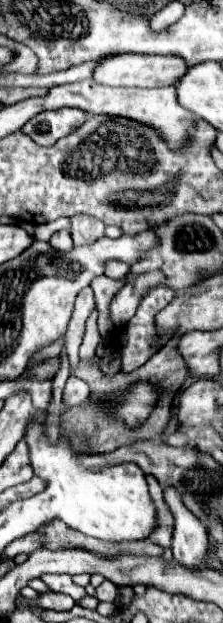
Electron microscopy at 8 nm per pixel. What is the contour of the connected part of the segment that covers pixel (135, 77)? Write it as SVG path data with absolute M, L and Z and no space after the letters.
M120 54L100 64L94 72L94 80L106 86L160 88L176 84L188 68L186 60L174 54Z

